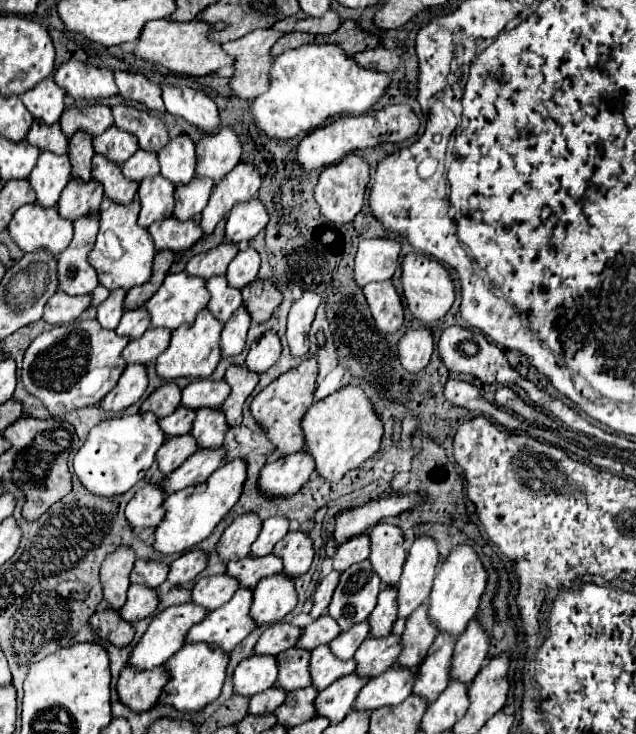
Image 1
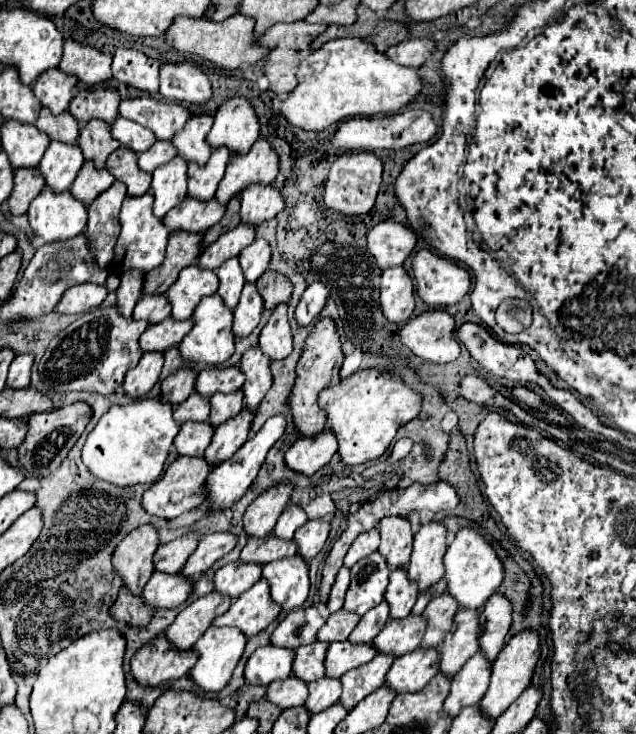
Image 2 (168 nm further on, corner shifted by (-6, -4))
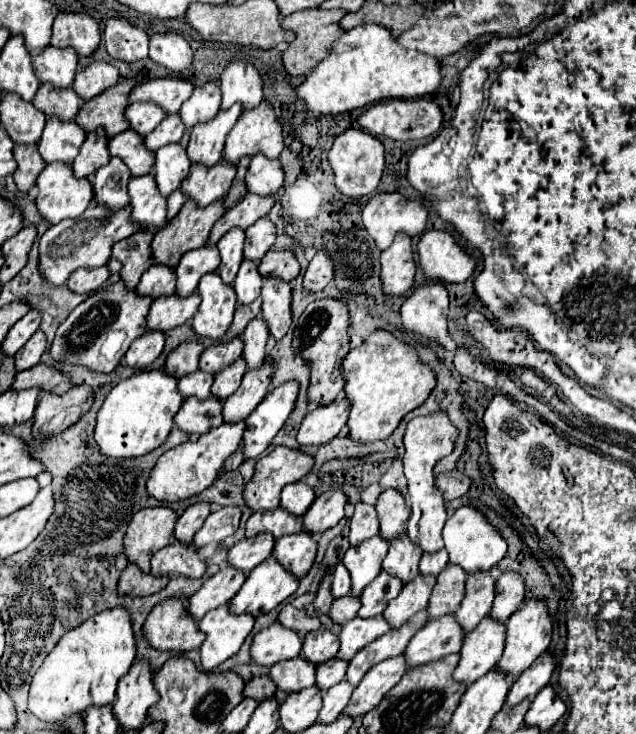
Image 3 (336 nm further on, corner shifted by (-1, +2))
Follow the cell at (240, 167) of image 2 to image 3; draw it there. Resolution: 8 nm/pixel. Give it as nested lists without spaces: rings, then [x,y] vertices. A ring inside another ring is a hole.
[[[261,100],[259,106],[245,110],[243,116],[239,116],[237,124],[233,126],[233,130],[227,136],[227,144],[223,150],[223,158],[229,162],[239,162],[239,158],[243,156],[255,156],[257,152],[265,152],[265,156],[269,158],[279,158],[283,150],[283,130],[281,124],[273,112],[273,106],[267,100]]]

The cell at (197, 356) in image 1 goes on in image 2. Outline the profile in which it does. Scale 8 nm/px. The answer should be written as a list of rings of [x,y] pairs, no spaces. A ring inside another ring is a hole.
[[[218,294],[206,296],[200,306],[192,314],[192,330],[184,336],[184,340],[178,344],[180,356],[188,362],[204,362],[208,366],[220,366],[224,364],[232,352],[234,352],[234,336],[232,336],[232,310],[226,310],[222,306],[222,300]]]

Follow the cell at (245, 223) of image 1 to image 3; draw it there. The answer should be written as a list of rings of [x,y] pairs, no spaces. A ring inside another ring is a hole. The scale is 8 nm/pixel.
[[[257,154],[251,158],[245,182],[247,190],[253,194],[277,194],[277,190],[283,186],[283,166],[279,160],[271,160],[265,154]]]

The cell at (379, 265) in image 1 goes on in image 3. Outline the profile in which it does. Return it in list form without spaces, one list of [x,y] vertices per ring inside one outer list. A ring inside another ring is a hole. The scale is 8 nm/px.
[[[399,192],[375,194],[363,208],[363,226],[373,236],[381,250],[389,248],[397,232],[417,236],[425,230],[429,208],[425,200],[405,198]]]

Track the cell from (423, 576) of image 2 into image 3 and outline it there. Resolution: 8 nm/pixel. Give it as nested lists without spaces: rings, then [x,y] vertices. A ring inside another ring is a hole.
[[[441,410],[441,412],[431,412],[427,416],[417,416],[417,418],[409,420],[405,436],[403,436],[403,444],[407,450],[403,456],[403,466],[405,466],[405,476],[409,482],[409,504],[411,504],[407,534],[415,544],[421,546],[423,552],[437,552],[439,548],[443,548],[441,530],[445,526],[447,514],[445,514],[443,494],[435,484],[433,468],[441,458],[445,458],[453,452],[455,440],[459,436],[457,430],[459,428],[455,424],[451,424],[445,410]]]

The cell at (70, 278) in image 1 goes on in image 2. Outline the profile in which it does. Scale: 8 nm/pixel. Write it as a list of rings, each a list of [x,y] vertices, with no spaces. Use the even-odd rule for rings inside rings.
[[[114,182],[110,190],[102,192],[98,200],[88,206],[88,224],[86,238],[88,248],[94,252],[98,268],[106,270],[112,262],[114,238],[118,236],[118,210],[126,198],[126,186]]]

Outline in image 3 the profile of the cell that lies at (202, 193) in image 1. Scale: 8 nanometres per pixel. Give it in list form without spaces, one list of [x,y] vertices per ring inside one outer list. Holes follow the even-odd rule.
[[[233,104],[227,110],[219,110],[213,120],[193,126],[191,140],[187,146],[189,158],[205,166],[217,164],[219,158],[223,156],[225,138],[233,124],[237,122],[237,118],[241,116],[241,110],[243,110],[241,104]]]

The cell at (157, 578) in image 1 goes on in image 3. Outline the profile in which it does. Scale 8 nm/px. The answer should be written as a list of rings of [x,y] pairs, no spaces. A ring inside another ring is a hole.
[[[197,502],[191,504],[181,516],[179,522],[175,526],[175,538],[181,542],[191,542],[195,532],[201,528],[201,524],[205,522],[205,518],[211,512],[211,504],[209,502]]]

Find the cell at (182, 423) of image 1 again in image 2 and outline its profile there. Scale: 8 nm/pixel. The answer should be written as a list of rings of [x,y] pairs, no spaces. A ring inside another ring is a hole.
[[[192,394],[186,402],[182,402],[180,406],[174,408],[174,420],[180,422],[180,424],[184,424],[188,420],[192,420],[192,422],[206,422],[208,414],[210,414],[208,406],[210,406],[208,398],[200,396],[200,394]]]

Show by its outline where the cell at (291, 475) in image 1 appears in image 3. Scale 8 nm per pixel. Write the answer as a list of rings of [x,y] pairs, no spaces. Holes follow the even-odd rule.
[[[333,400],[331,404],[317,406],[313,408],[305,418],[299,428],[297,440],[299,444],[325,444],[327,440],[333,440],[341,432],[341,428],[347,424],[349,416],[349,400]]]

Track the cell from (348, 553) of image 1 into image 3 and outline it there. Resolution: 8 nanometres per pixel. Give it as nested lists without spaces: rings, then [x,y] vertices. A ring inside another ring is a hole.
[[[357,502],[353,516],[349,518],[349,542],[353,544],[361,544],[361,540],[367,540],[369,536],[375,536],[379,532],[379,518],[375,512],[373,504],[365,504],[365,502]]]

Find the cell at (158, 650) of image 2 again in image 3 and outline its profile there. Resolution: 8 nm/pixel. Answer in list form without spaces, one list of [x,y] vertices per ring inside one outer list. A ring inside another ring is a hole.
[[[167,598],[159,602],[147,616],[145,636],[159,650],[193,650],[205,640],[199,624],[191,618],[185,598]]]

